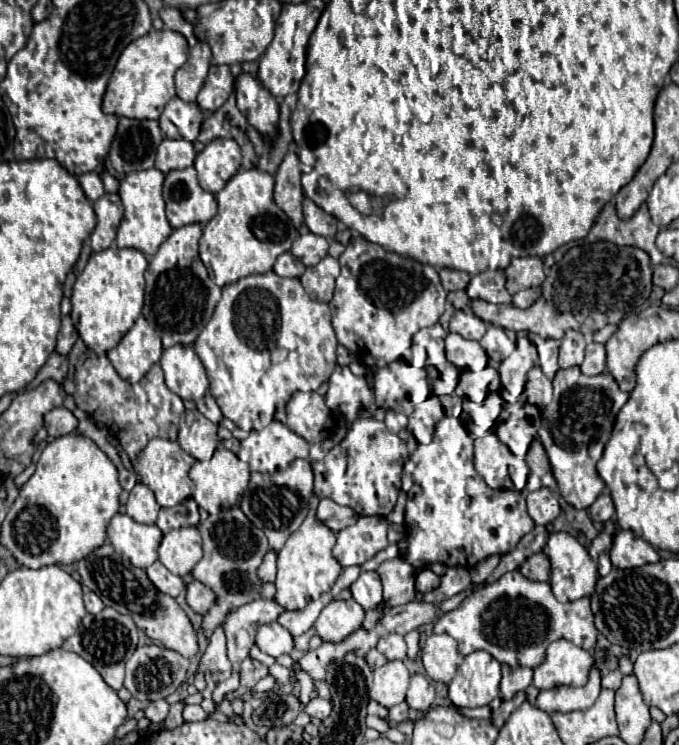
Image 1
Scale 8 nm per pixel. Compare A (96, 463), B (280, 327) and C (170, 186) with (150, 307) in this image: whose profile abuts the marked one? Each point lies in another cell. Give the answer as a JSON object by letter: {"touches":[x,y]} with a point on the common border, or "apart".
{"A":"apart","B":{"touches":[210,318]},"C":{"touches":[189,224]}}

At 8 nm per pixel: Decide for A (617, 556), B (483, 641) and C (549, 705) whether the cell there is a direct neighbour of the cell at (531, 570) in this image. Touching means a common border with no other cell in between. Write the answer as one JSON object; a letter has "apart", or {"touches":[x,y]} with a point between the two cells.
{"A":"apart","B":{"touches":[529,578]},"C":"apart"}

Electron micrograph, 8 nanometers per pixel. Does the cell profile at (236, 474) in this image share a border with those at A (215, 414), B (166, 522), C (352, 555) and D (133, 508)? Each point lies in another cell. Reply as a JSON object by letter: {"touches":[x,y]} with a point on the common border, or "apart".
{"A":"apart","B":{"touches":[197,505]},"C":"apart","D":"apart"}

